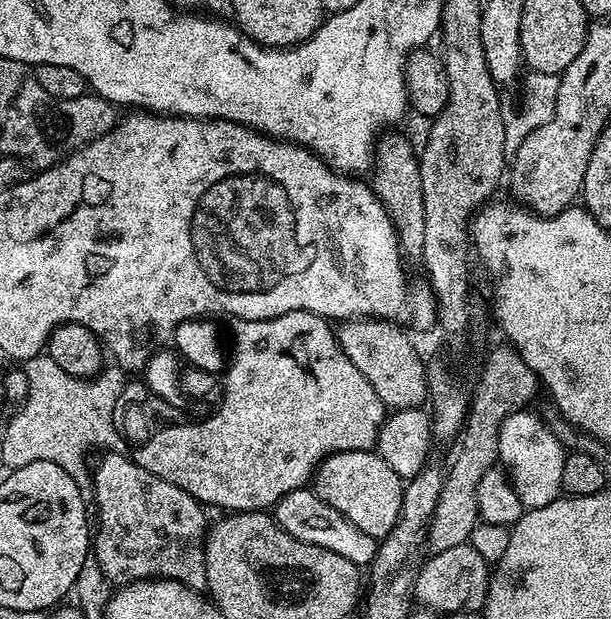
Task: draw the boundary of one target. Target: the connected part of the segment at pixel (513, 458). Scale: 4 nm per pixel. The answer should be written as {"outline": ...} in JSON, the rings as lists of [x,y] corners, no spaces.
{"outline":[[[520,410],[501,422],[498,459],[507,471],[522,507],[545,507],[562,493],[563,460],[566,449],[547,422],[531,410]]]}

